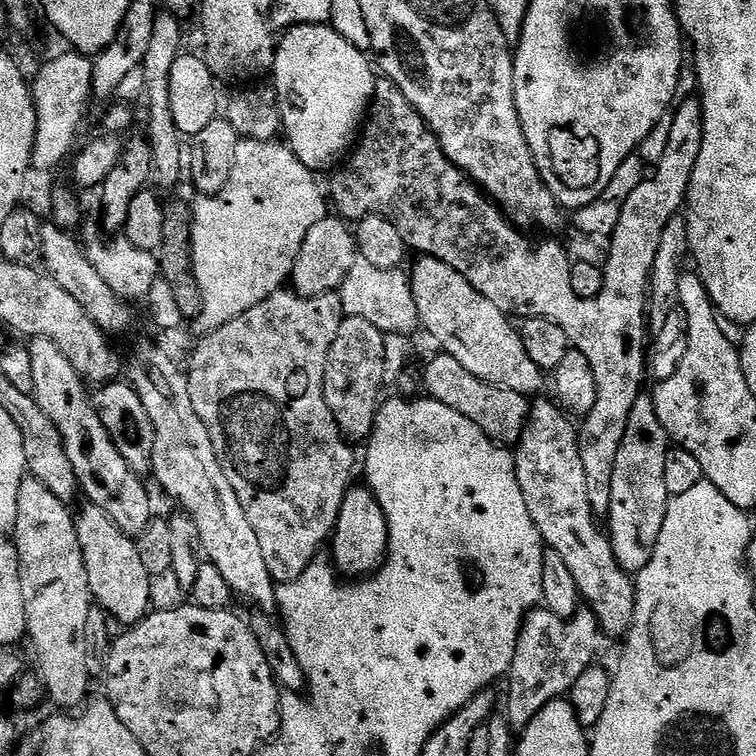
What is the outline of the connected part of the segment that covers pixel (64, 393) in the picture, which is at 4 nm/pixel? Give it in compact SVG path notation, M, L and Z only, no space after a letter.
M31 337L26 347L32 364L31 393L61 434L65 454L74 468L81 493L86 494L85 499L98 506L124 533L136 538L154 516L144 482L126 466L125 459L118 453L92 406L83 377L77 374L62 350L49 339L38 337Z

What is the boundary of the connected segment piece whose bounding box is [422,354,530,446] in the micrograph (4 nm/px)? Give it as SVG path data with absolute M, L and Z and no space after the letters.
M439 354L424 368L424 384L422 380L422 388L424 388L431 399L442 402L446 406L450 406L450 410L458 410L458 414L462 414L466 418L470 418L470 422L474 422L474 426L478 426L478 430L482 430L488 436L489 440L496 441L501 446L515 446L520 443L520 436L524 432L524 426L528 421L528 409L530 407L529 397L518 394L509 388L499 388L493 384L487 384L478 379L474 374L470 374L470 370L466 370L466 366L462 366L462 362L458 362L454 357L447 354Z

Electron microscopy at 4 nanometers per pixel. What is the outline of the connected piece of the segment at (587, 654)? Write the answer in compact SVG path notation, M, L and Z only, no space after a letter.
M538 606L524 617L506 677L508 692L504 712L513 733L523 732L542 706L571 691L579 675L593 665L600 640L602 633L597 619L587 608L577 609L570 617L562 617Z

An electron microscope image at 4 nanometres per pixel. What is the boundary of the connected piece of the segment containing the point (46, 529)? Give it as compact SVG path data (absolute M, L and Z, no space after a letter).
M27 475L17 492L12 531L12 543L18 550L22 598L25 599L27 639L36 658L36 674L47 699L62 710L81 707L89 695L90 685L86 670L85 630L92 599L75 519L68 509L42 482Z

